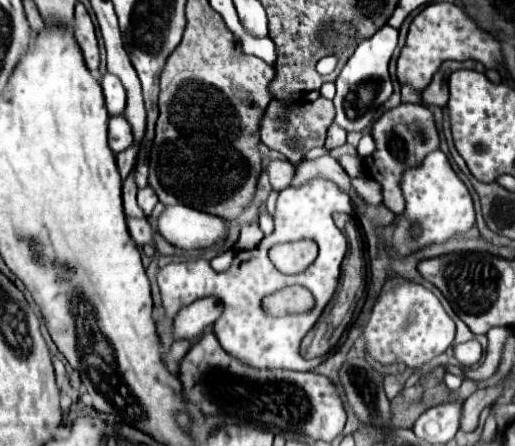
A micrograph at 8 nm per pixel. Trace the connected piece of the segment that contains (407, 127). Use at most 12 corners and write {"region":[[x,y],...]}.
{"region":[[402,103],[372,125],[372,177],[400,215],[400,175],[438,149],[432,113]]}

